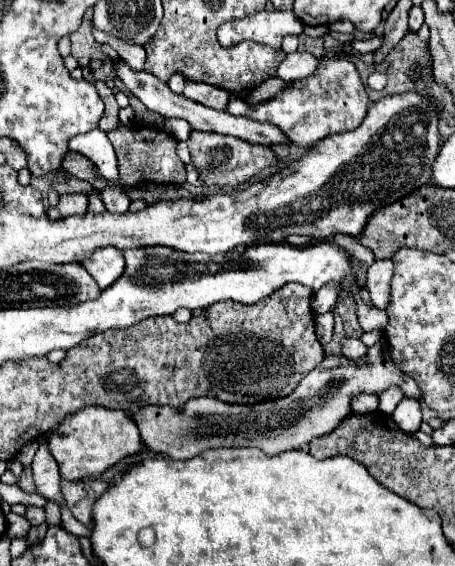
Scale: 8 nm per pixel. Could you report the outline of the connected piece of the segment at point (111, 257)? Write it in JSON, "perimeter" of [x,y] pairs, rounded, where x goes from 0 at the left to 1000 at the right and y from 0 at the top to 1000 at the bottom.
{"perimeter":[[[240,435],[240,438],[218,438],[204,445],[204,452],[187,463],[178,463],[191,481],[209,491],[209,498],[218,502],[222,512],[231,512],[235,505],[244,505],[253,495],[266,491],[270,477],[275,477],[275,456],[270,445],[262,445],[257,438]]]}

